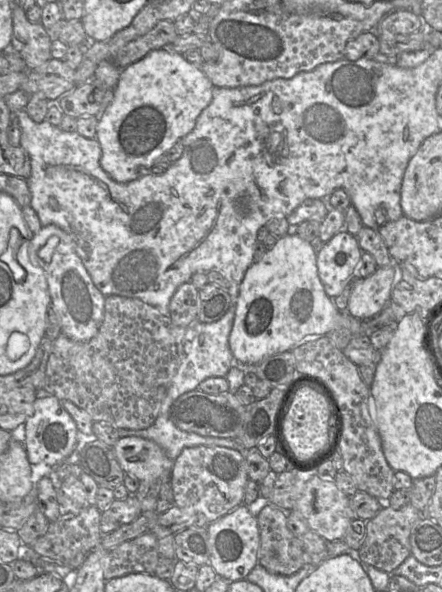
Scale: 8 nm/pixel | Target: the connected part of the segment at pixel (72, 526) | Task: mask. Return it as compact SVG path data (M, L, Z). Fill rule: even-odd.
M86 505L78 515L62 514L56 521L50 522L47 532L39 537L31 548L44 558L58 564L78 569L88 554L101 544L103 534L100 530L101 511L97 506Z

